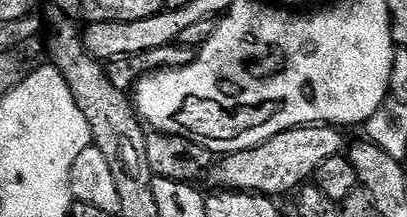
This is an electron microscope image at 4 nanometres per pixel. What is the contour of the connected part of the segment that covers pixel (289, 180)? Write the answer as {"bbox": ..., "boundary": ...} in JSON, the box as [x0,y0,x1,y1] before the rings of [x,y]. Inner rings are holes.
{"bbox":[209,124,345,198],"boundary":[[[309,124],[305,128],[285,130],[273,138],[269,138],[264,144],[258,144],[256,148],[226,153],[220,159],[223,161],[220,164],[218,161],[209,173],[212,189],[225,192],[253,192],[260,196],[270,196],[272,198],[280,198],[279,196],[285,195],[286,192],[292,191],[291,193],[294,193],[314,177],[315,172],[328,158],[344,155],[345,144],[343,148],[343,136],[339,132],[342,131],[335,126]]]}

